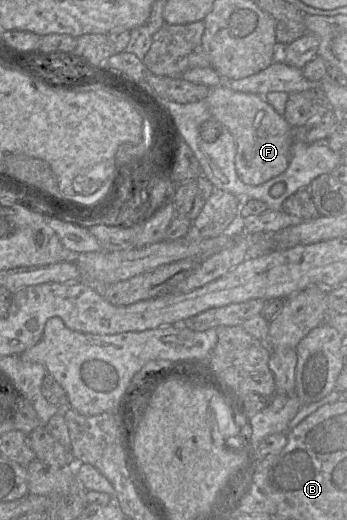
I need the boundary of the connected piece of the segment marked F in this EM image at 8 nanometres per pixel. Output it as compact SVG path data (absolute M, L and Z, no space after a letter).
M224 81L221 85L211 88L204 101L209 107L212 119L226 127L234 137L236 143L235 168L238 177L245 184L261 185L287 169L291 156L291 146L295 141L295 129L282 115L275 111L264 97L234 91L227 87Z

